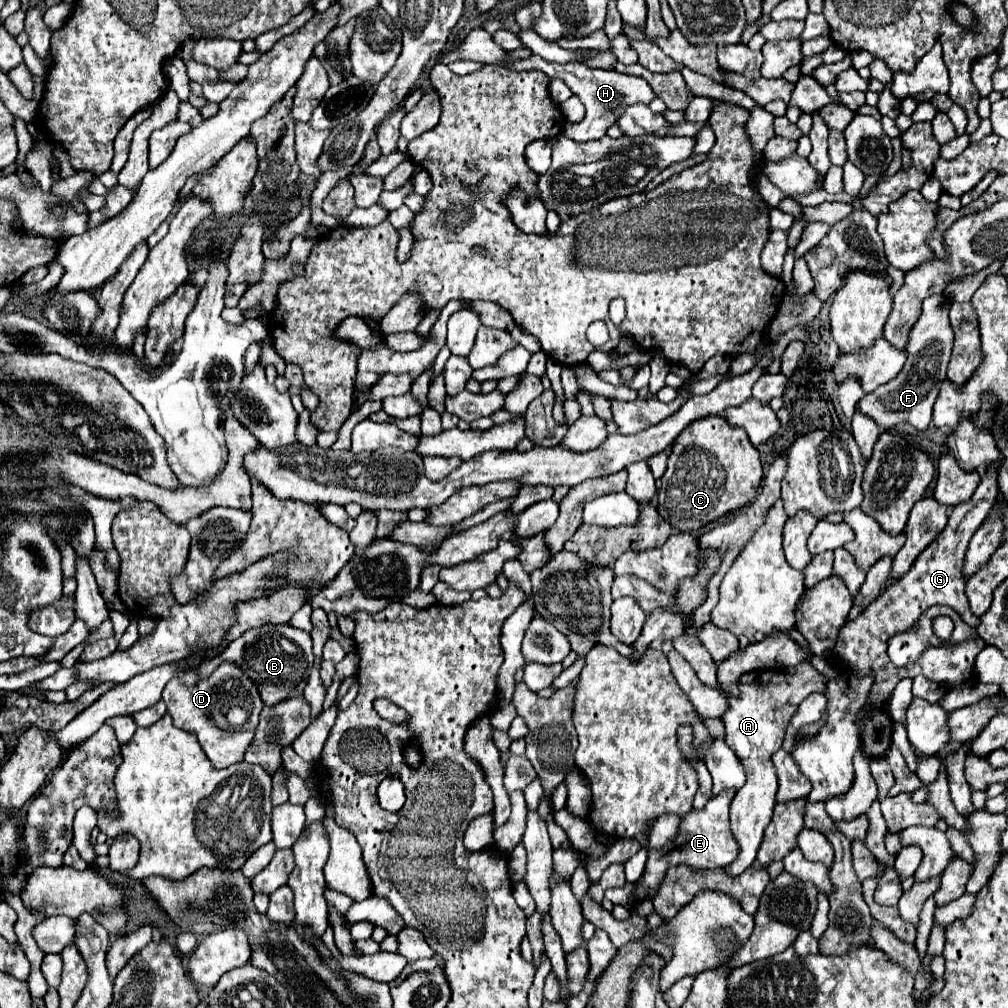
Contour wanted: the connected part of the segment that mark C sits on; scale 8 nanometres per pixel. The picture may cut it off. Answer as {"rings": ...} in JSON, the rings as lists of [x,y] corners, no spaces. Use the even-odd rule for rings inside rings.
{"rings":[[[722,417],[694,421],[674,441],[668,469],[658,491],[658,513],[680,533],[694,533],[734,509],[748,505],[760,489],[762,463],[744,429],[732,429]]]}

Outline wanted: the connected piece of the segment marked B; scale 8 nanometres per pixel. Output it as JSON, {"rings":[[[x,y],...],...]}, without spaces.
{"rings":[[[264,625],[254,631],[250,629],[248,633],[244,633],[236,641],[232,641],[224,649],[224,653],[220,653],[218,657],[208,659],[200,667],[190,667],[190,669],[200,671],[200,677],[208,677],[208,673],[212,673],[224,661],[232,661],[238,667],[242,667],[252,677],[254,683],[258,681],[262,701],[266,705],[276,705],[276,703],[296,697],[304,691],[310,669],[314,665],[312,639],[306,631],[294,629],[290,625]]]}

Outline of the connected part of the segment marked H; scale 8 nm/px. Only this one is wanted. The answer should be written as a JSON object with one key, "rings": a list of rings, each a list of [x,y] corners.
{"rings":[[[532,55],[528,59],[508,63],[508,67],[520,69],[520,71],[524,71],[524,69],[540,69],[548,77],[558,77],[558,79],[562,79],[570,87],[570,91],[586,107],[586,116],[581,122],[574,124],[566,122],[562,129],[564,136],[576,142],[596,140],[604,137],[606,129],[614,121],[618,121],[618,117],[622,113],[622,107],[628,107],[628,105],[634,105],[634,103],[650,103],[656,97],[656,93],[652,91],[648,81],[642,79],[642,77],[622,75],[622,73],[614,73],[614,71],[606,71],[606,69],[590,69],[590,67],[584,67],[582,63],[548,63],[542,57]]]}

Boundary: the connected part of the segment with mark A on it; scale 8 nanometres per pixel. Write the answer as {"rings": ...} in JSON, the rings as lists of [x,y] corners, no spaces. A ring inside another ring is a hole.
{"rings":[[[800,663],[788,669],[752,671],[740,677],[738,687],[740,687],[738,697],[728,695],[724,691],[728,699],[728,709],[720,717],[720,721],[726,727],[724,741],[730,745],[730,749],[736,753],[736,757],[746,769],[746,783],[742,789],[738,789],[730,805],[730,827],[732,827],[734,839],[740,845],[738,857],[728,867],[724,867],[724,871],[730,877],[740,875],[756,861],[756,853],[760,849],[764,829],[772,819],[772,811],[776,805],[776,791],[778,791],[778,777],[770,757],[782,747],[786,725],[790,717],[796,713],[798,705],[810,693],[826,693],[826,677],[820,675],[810,663]]]}

